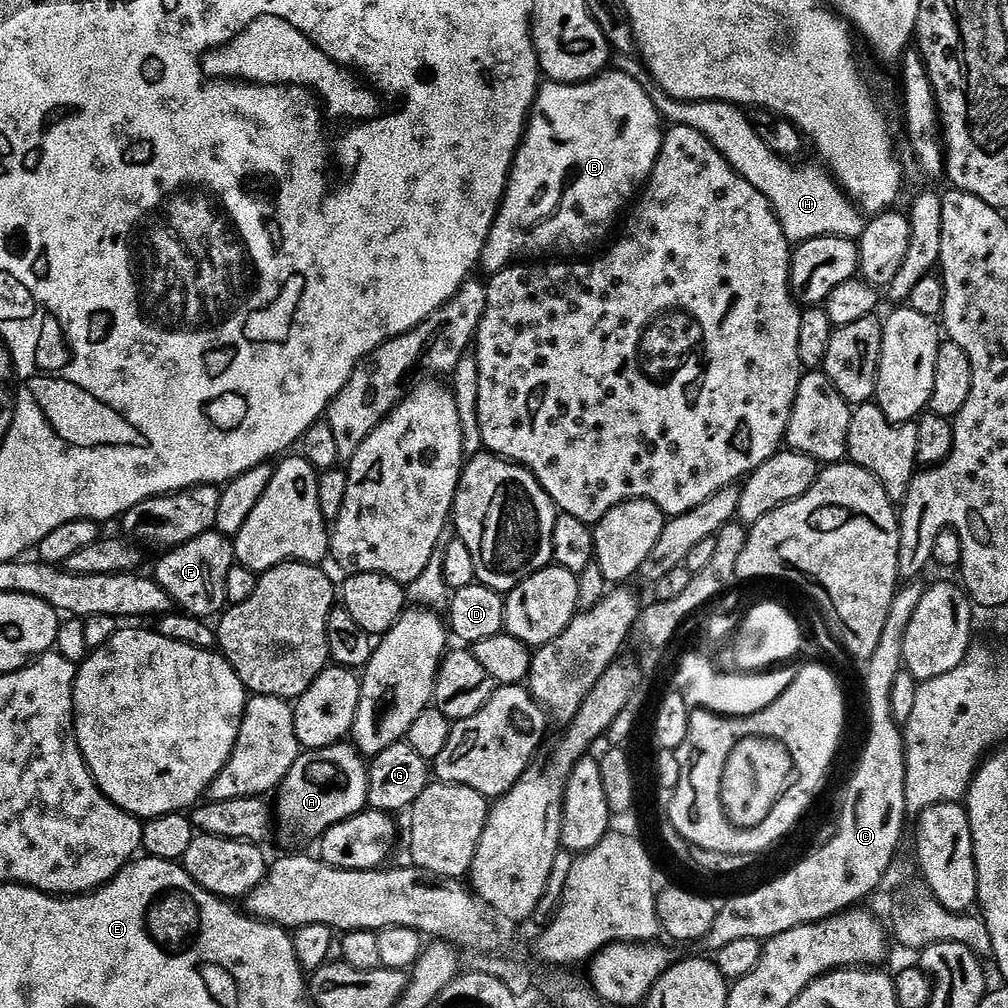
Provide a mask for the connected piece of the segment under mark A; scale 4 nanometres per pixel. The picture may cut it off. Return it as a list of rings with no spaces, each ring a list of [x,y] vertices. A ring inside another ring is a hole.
[[[348,742],[301,751],[274,796],[274,820],[279,831],[281,828],[284,832],[319,838],[330,826],[365,811],[370,804],[368,770],[365,757]],[[349,799],[353,801],[353,812],[348,808]]]

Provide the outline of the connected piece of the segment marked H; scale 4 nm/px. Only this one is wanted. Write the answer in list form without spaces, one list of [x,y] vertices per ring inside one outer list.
[[[661,95],[658,107],[661,117],[669,125],[685,124],[702,133],[720,151],[722,158],[726,158],[729,166],[766,197],[789,241],[803,242],[819,236],[845,236],[847,240],[859,241],[866,216],[849,200],[848,193],[823,167],[795,168],[792,165],[795,163],[770,150],[770,146],[758,138],[755,123],[749,117],[747,120],[737,105],[727,104],[725,100],[689,102]]]

